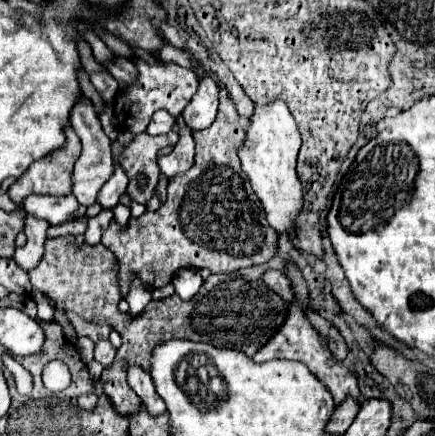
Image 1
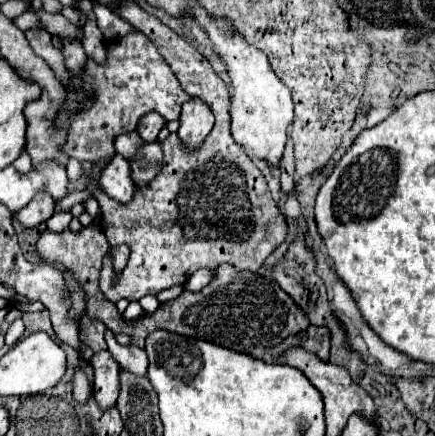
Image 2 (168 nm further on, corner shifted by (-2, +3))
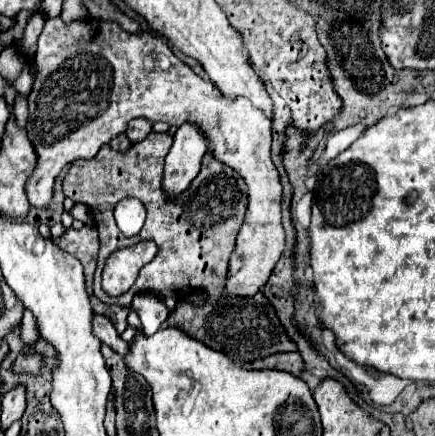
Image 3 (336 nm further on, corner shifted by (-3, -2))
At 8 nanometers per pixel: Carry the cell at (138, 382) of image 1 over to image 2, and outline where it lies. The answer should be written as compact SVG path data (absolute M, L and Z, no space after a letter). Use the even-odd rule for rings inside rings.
M106 329L104 339L106 339L106 345L108 345L108 351L112 353L112 357L118 361L118 365L122 369L136 373L136 375L146 375L148 357L146 357L144 349L140 349L136 345L120 345L110 329Z

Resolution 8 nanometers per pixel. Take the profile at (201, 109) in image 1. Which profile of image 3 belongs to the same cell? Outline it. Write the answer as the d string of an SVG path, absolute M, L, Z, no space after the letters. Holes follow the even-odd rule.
M187 122L177 128L175 142L165 158L165 176L163 176L165 192L171 198L181 194L199 174L201 160L207 152L207 144L209 140L205 138L205 134L197 124Z

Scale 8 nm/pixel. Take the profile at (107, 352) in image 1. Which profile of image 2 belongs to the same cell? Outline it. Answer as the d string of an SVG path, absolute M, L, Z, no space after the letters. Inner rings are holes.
M96 351L92 357L94 367L94 387L96 387L96 403L100 411L106 411L116 405L120 381L118 381L118 363L112 359L108 351Z

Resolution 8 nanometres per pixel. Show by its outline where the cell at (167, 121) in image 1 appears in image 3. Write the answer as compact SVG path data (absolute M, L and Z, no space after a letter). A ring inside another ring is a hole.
M135 118L135 120L129 122L129 128L127 128L125 134L129 136L131 142L141 142L141 140L137 140L137 138L143 138L143 140L145 140L151 130L153 130L153 122L149 122L149 120L145 120L145 118Z

